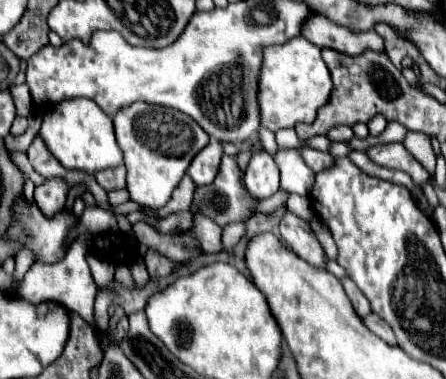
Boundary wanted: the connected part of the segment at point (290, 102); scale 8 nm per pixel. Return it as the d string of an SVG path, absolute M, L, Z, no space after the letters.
M302 35L292 37L282 45L264 49L264 67L260 71L260 119L262 127L272 133L294 127L296 123L312 123L320 107L330 101L332 77L320 55L320 47L312 45Z

